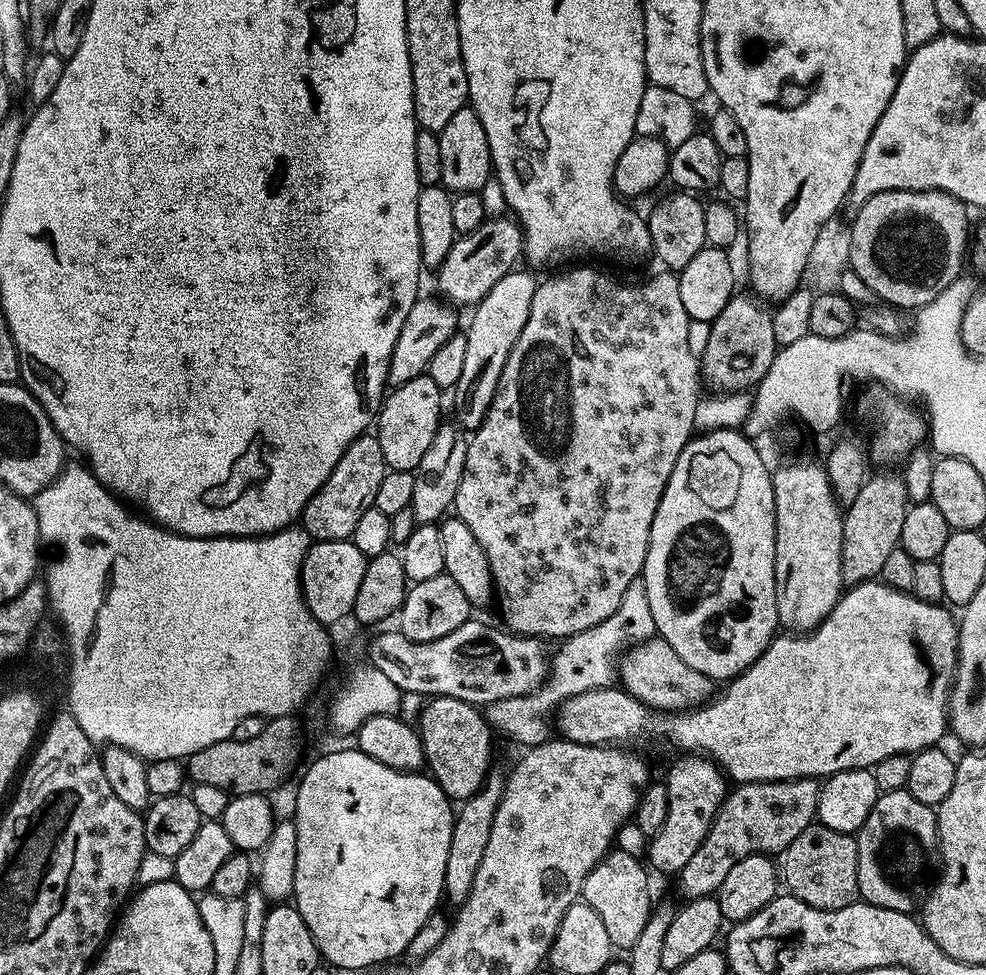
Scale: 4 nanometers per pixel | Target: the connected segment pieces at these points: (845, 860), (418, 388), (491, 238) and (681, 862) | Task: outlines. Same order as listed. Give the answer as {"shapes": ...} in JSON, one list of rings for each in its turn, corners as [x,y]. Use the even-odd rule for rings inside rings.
{"shapes":[[[[813,824],[807,827],[802,834],[798,834],[790,847],[785,849],[782,859],[784,859],[784,868],[782,864],[783,883],[785,880],[788,886],[787,891],[798,897],[800,901],[822,910],[844,909],[848,905],[857,903],[860,896],[860,887],[857,884],[857,842],[851,833],[830,830],[824,825]]],[[[427,373],[389,391],[376,419],[376,435],[382,446],[385,467],[389,471],[415,471],[422,456],[433,444],[434,434],[442,422],[442,398],[443,391]]],[[[485,219],[484,224],[478,226],[478,230],[457,235],[456,239],[452,241],[446,258],[440,263],[440,267],[435,273],[435,276],[437,275],[436,284],[440,287],[441,292],[439,292],[439,295],[453,306],[461,306],[460,304],[469,304],[469,306],[477,305],[497,285],[500,278],[508,272],[513,271],[519,265],[516,263],[521,263],[523,251],[524,232],[520,229],[520,225],[515,219]]],[[[684,754],[672,764],[668,772],[666,783],[670,794],[670,810],[666,814],[666,823],[656,836],[648,841],[646,860],[653,869],[660,872],[679,874],[694,858],[694,850],[702,846],[718,810],[722,806],[724,797],[730,791],[729,781],[726,779],[719,764],[703,754]]]]}

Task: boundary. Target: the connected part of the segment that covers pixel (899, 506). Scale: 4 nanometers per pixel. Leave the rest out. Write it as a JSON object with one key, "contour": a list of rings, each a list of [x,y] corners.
{"contour":[[[880,470],[869,475],[868,481],[858,490],[858,498],[846,505],[842,526],[842,576],[847,587],[879,577],[887,556],[898,547],[902,522],[910,507],[907,486],[903,475],[892,470]]]}

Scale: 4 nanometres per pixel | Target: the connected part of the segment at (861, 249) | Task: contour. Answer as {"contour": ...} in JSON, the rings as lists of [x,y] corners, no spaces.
{"contour":[[[890,190],[874,194],[853,222],[850,268],[866,282],[877,301],[897,310],[919,310],[961,275],[970,246],[966,212],[960,200],[945,192]]]}

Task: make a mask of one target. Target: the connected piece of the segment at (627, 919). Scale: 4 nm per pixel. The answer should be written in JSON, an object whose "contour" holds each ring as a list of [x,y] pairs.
{"contour":[[[613,850],[598,866],[594,866],[594,870],[590,870],[580,891],[583,903],[589,904],[594,914],[602,918],[602,923],[606,926],[606,934],[610,934],[610,942],[616,950],[620,948],[631,950],[634,942],[638,942],[638,938],[642,935],[642,930],[646,930],[646,922],[654,907],[652,892],[648,889],[649,869],[640,863],[637,857]]]}

